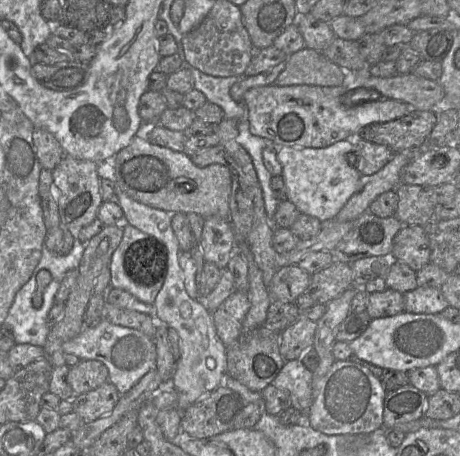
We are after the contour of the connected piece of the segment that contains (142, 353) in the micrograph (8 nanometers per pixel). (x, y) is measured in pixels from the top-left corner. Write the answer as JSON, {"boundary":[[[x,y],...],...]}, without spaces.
{"boundary":[[[102,319],[92,328],[84,328],[80,334],[63,345],[63,351],[80,360],[98,360],[108,369],[109,381],[120,395],[130,391],[149,371],[156,369],[154,340],[139,330],[115,325]]]}

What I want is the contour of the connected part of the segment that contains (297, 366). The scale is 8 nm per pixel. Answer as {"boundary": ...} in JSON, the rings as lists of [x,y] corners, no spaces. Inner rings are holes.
{"boundary":[[[301,360],[286,361],[272,382],[278,389],[290,394],[291,406],[307,413],[314,399],[313,372]]]}

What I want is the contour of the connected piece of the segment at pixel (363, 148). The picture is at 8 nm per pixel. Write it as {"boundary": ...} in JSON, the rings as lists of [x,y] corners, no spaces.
{"boundary":[[[355,139],[352,152],[347,156],[348,163],[362,176],[372,175],[382,169],[394,152],[385,145],[363,139]]]}

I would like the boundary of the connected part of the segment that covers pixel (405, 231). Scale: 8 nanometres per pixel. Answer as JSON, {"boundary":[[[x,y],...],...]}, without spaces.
{"boundary":[[[403,226],[394,237],[392,244],[391,260],[407,264],[414,271],[419,271],[430,262],[430,242],[424,226]]]}

